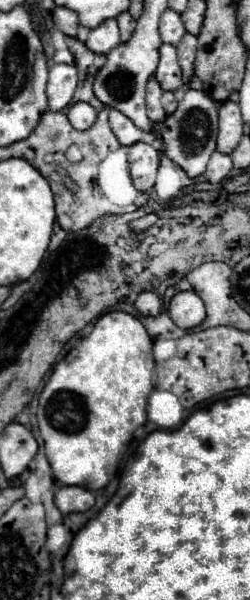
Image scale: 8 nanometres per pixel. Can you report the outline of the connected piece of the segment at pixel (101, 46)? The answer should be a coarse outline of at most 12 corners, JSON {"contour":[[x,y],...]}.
{"contour":[[116,19],[90,29],[86,45],[94,53],[108,53],[120,45]]}

